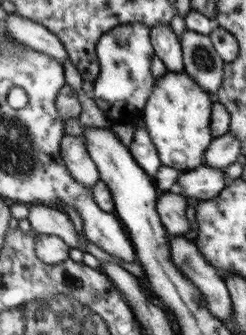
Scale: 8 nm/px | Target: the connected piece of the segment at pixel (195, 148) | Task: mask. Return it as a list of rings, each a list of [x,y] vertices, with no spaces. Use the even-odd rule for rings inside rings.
[[[167,70],[165,75],[155,79],[142,118],[162,165],[172,167],[180,173],[204,165],[206,149],[214,139],[209,126],[212,104],[210,93],[200,87],[186,71]]]

